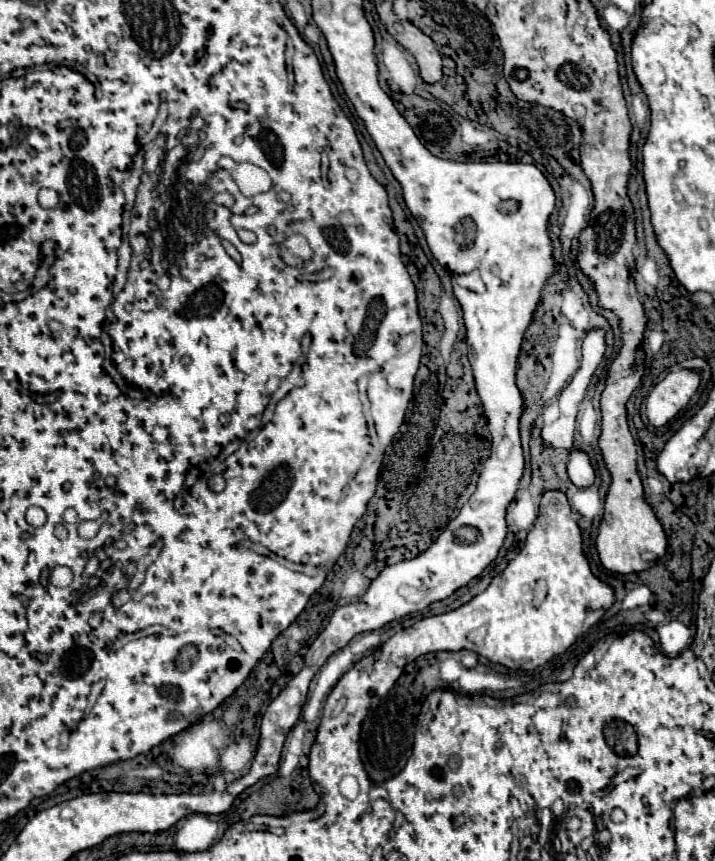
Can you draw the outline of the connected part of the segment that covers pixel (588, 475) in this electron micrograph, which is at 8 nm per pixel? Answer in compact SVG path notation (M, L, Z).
M570 450L570 466L568 466L568 476L574 482L574 486L584 488L594 482L594 468L590 464L588 454L580 450Z

